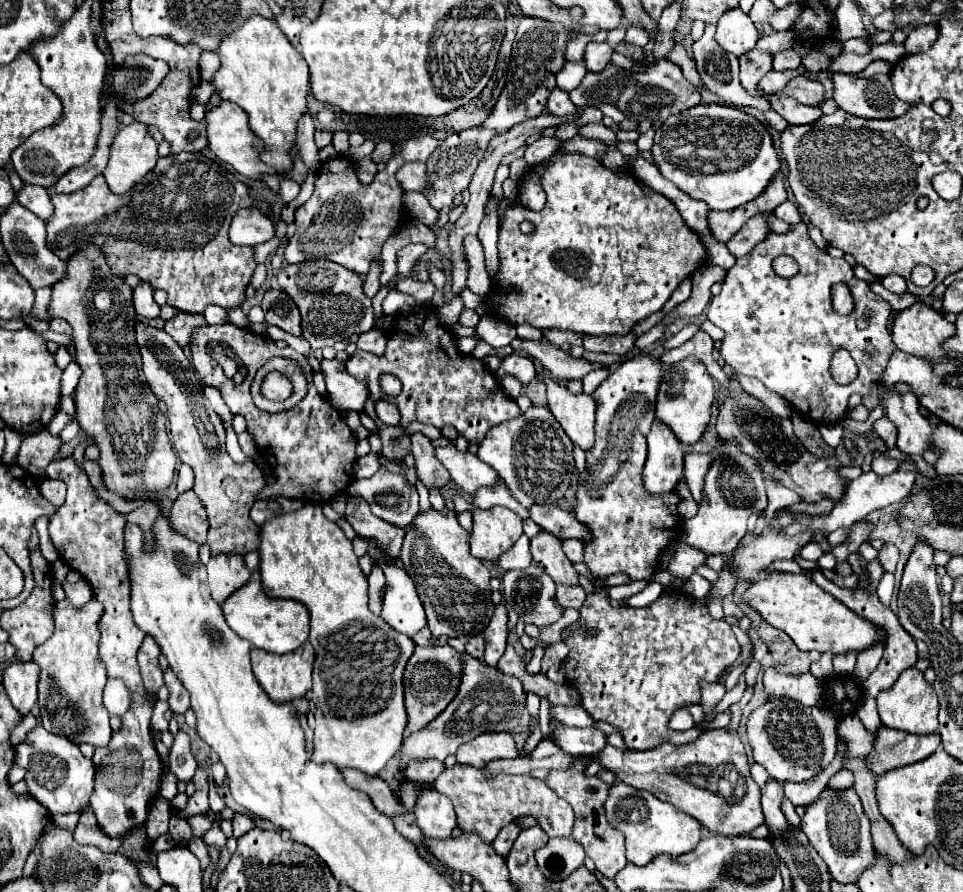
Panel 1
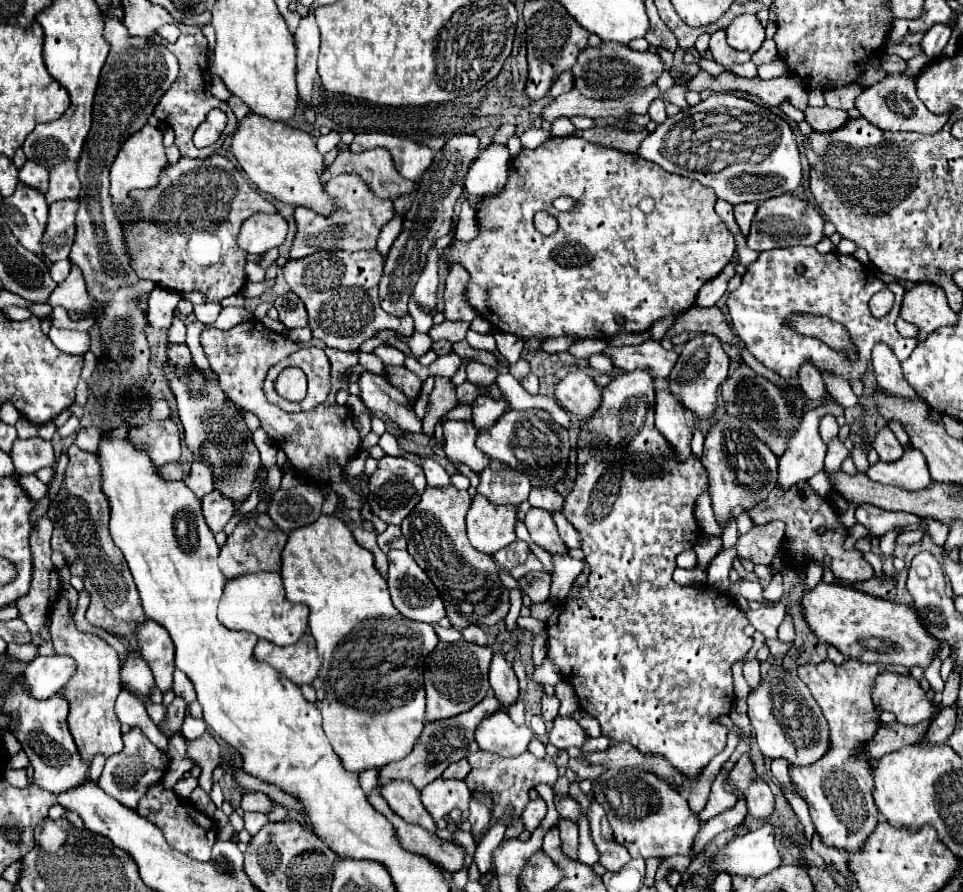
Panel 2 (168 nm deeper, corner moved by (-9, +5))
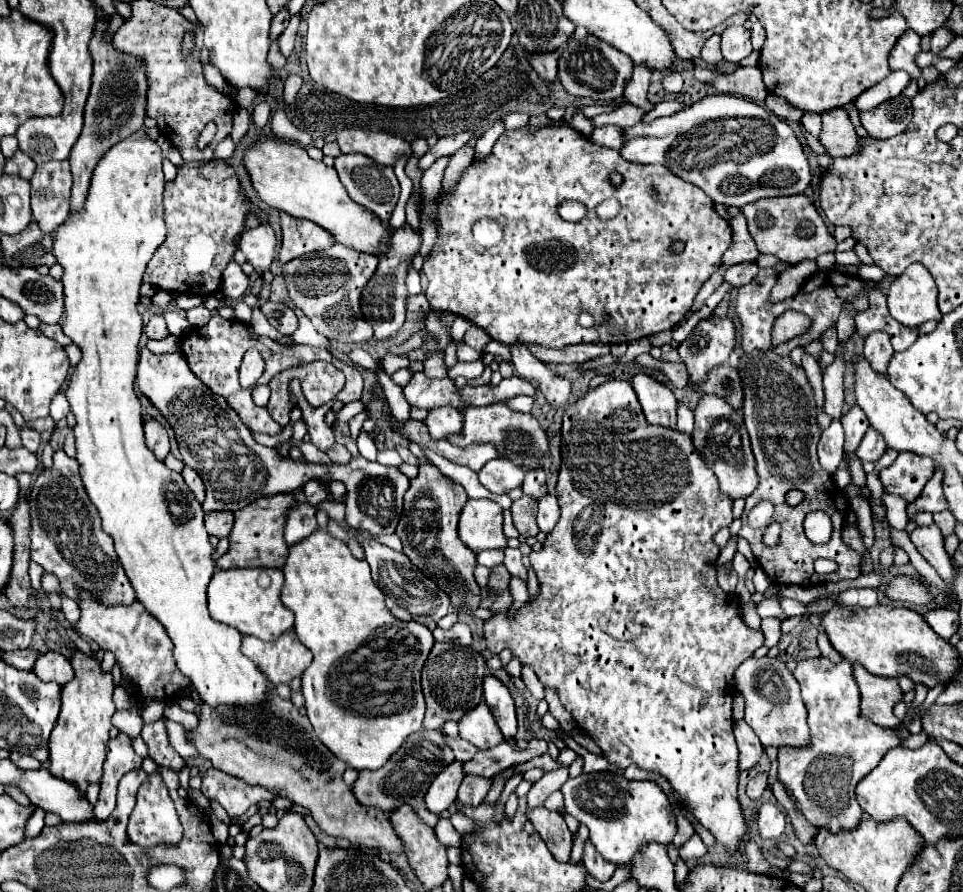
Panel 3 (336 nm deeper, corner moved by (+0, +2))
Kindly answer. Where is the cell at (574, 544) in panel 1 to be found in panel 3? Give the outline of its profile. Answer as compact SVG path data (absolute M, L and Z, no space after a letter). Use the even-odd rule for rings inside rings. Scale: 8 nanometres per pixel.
M547 493L539 499L539 513L537 513L537 523L543 533L551 533L553 525L559 519L559 505L557 497L553 493Z

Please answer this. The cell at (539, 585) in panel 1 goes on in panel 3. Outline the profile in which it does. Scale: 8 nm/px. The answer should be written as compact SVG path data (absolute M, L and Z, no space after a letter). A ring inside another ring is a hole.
M507 547L507 549L505 549L505 561L503 561L503 563L505 563L505 567L509 569L511 575L521 577L521 579L527 579L527 569L525 569L521 557L523 557L523 555L521 555L519 549Z

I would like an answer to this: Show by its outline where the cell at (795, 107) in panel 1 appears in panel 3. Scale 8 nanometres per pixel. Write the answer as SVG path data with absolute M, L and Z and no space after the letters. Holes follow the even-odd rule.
M833 109L821 115L823 129L819 135L821 145L831 157L849 157L861 153L861 139L849 121L845 109Z

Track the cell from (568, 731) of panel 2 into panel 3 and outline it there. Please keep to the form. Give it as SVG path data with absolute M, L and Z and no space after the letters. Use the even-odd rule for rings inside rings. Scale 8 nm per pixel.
M537 739L531 741L531 745L527 747L519 747L519 745L511 745L503 741L497 747L477 751L475 757L465 763L465 773L493 777L511 765L519 765L519 763L531 761L535 755L541 755L545 751L545 745L547 743L539 743Z

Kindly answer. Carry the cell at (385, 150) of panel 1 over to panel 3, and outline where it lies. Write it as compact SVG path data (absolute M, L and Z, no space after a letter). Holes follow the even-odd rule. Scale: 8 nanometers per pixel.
M353 153L353 155L339 155L335 159L335 171L355 203L359 203L365 209L369 209L371 213L375 213L381 221L385 221L385 223L389 221L389 217L399 201L399 181L393 173L393 167L379 165L379 163L371 161L369 157Z

